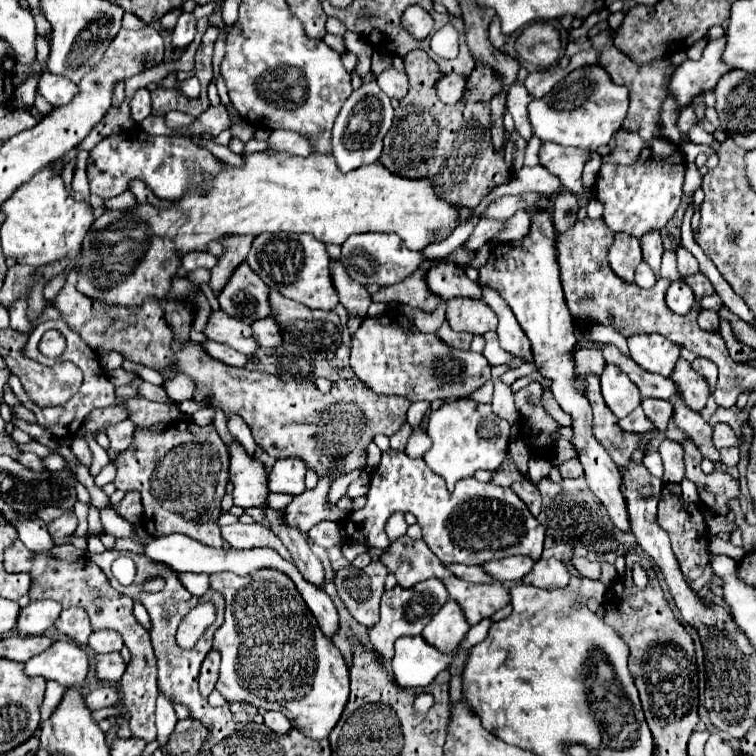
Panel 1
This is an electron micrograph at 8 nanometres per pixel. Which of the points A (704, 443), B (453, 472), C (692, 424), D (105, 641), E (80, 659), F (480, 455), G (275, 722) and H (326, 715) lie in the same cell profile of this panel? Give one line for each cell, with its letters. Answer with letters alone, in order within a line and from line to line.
A C
B F
D
E
G
H

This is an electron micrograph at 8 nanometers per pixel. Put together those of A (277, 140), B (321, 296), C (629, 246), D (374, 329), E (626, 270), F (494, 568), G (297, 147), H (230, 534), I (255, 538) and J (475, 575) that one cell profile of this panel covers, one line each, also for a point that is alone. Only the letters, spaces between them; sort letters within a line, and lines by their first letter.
A G
B
C E
D
F
H I
J

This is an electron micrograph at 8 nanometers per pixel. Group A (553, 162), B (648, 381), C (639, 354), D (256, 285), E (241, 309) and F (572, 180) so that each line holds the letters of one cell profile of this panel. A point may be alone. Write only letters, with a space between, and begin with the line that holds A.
A F
B
C
D E

